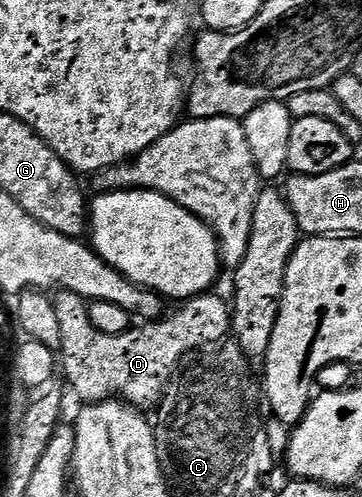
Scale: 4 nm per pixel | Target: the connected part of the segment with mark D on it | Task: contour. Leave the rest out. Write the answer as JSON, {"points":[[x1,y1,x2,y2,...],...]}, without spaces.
{"points":[[57,290,52,295,53,307,55,308,55,320,59,320,59,340,61,348,59,351,59,366,65,369,65,378,69,386,82,399,85,404,95,402,108,402,113,399,128,402,134,408,146,408,153,406,165,394,165,385,173,378,177,365,181,362,184,354,192,350,201,350,212,342,220,343,228,339,231,334,231,306,217,295,217,292,206,292,198,297,190,298,184,303,182,310,177,310,173,315,162,317,160,320,141,324,138,330,129,330,116,338,113,334,104,334,99,327,93,323,89,315,86,299,80,298,70,290]]}

